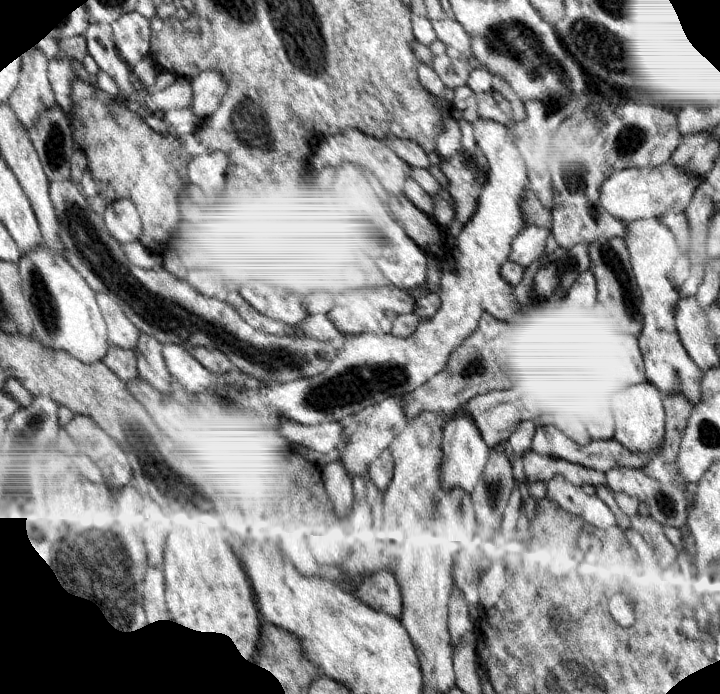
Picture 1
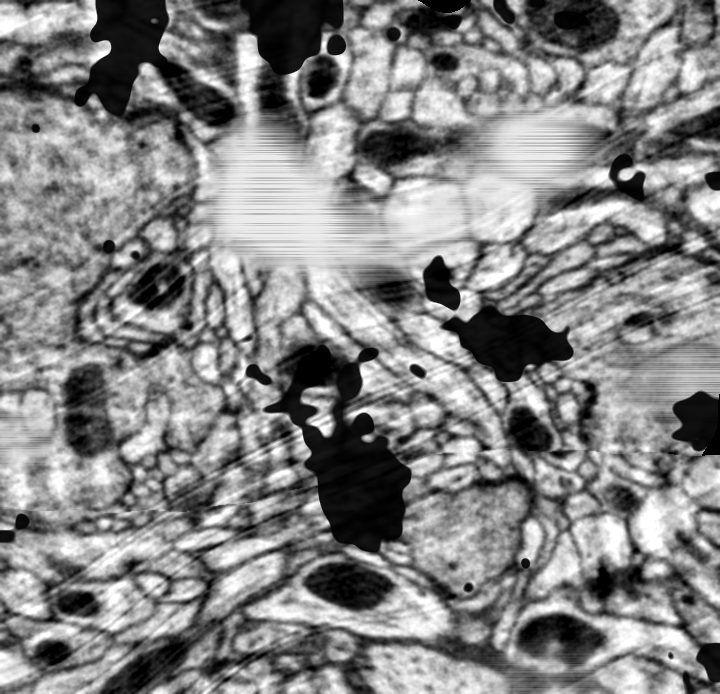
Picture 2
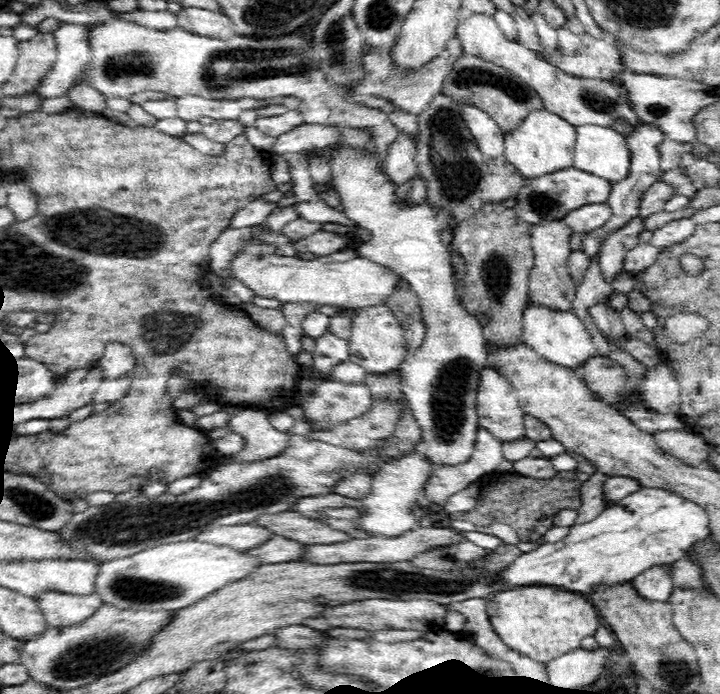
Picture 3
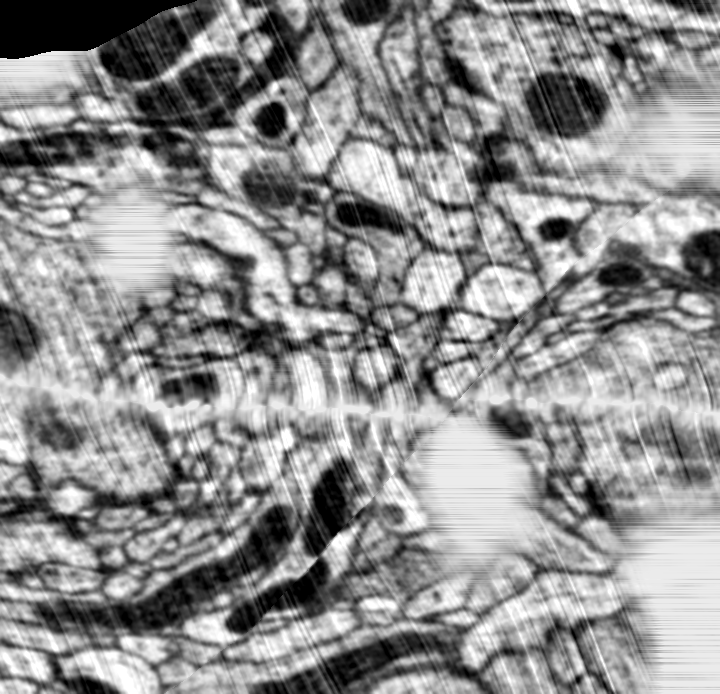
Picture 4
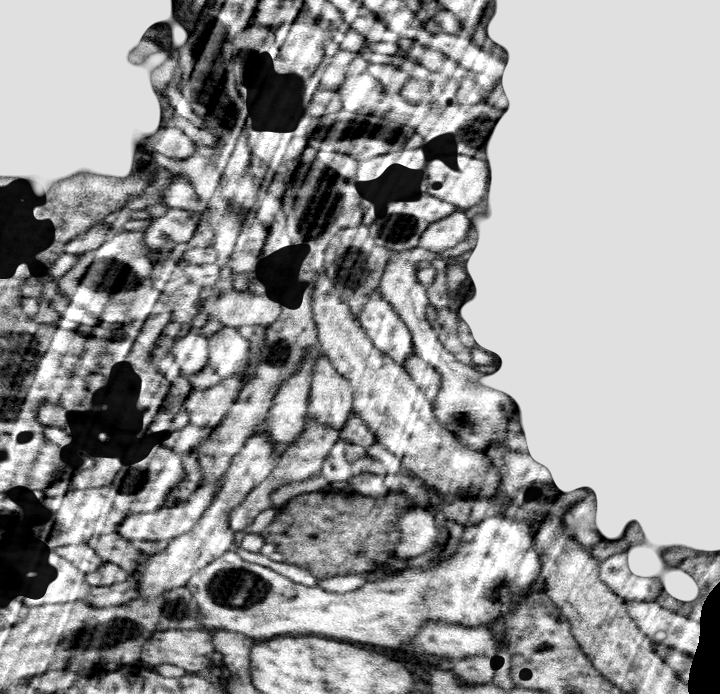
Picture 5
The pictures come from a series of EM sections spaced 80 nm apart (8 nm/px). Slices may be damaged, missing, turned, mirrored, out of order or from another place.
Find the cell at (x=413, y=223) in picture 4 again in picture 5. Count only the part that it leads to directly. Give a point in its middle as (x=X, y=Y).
(x=464, y=129)

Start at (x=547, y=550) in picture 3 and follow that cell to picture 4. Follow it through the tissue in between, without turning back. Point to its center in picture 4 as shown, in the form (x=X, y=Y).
(x=524, y=622)

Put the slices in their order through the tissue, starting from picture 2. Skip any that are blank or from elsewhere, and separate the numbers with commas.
2, 5, 3, 1, 4

